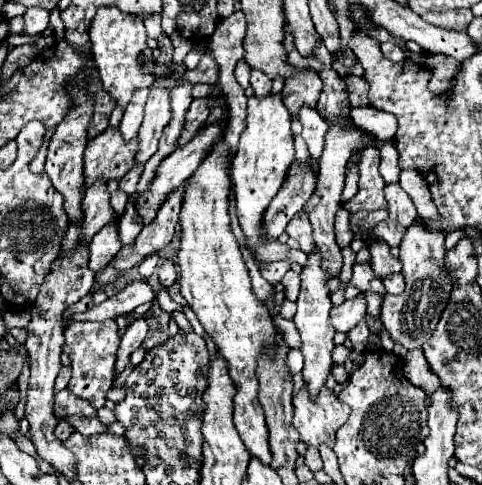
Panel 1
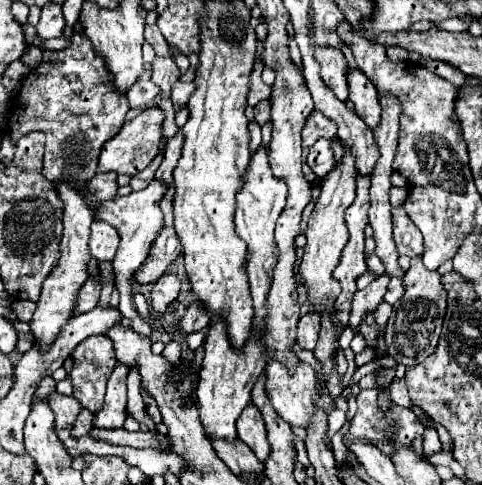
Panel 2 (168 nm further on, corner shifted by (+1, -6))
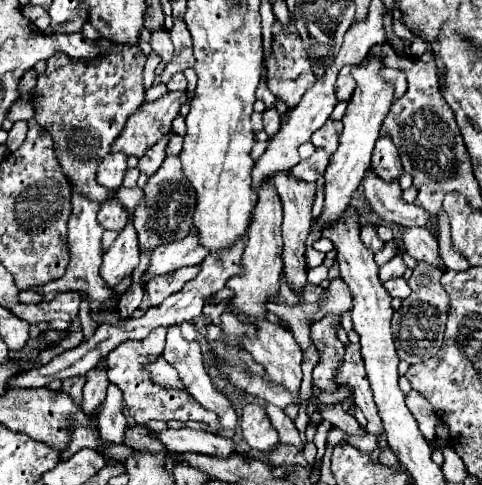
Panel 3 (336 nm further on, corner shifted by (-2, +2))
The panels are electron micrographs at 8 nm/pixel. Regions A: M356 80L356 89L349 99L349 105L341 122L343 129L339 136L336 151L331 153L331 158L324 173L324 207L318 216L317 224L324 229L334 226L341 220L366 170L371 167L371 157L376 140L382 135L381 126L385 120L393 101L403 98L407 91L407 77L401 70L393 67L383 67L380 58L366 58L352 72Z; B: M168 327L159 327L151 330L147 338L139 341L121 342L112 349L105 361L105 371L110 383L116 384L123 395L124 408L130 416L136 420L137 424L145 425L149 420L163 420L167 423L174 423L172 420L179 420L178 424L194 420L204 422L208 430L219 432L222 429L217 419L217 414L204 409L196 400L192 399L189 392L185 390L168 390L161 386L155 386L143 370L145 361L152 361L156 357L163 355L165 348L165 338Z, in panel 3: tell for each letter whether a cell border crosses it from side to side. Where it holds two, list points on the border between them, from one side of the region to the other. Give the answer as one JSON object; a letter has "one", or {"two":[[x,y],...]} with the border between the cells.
{"A":{"two":[[383,68],[378,73],[391,85],[393,100]]},"B":"one"}

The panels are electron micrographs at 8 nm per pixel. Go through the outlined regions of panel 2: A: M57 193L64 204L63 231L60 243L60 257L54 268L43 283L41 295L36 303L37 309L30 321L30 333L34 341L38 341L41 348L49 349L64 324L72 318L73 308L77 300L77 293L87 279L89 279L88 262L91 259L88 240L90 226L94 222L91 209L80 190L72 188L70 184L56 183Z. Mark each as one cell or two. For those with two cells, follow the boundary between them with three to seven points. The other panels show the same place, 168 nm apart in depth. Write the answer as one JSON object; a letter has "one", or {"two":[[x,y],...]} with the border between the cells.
{"A":"one"}

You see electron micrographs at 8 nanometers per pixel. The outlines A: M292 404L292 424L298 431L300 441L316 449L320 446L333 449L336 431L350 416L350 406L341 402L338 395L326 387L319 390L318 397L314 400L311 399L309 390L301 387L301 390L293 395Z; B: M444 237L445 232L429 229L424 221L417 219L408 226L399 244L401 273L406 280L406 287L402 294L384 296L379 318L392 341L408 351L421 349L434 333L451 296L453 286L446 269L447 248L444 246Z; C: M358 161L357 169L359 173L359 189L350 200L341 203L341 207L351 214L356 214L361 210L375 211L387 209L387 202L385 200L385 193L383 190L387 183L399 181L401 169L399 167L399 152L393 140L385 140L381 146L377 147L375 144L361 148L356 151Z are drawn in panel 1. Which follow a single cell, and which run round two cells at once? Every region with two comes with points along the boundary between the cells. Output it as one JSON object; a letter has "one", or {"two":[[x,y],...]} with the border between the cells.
{"A":"one","B":"one","C":{"two":[[378,147],[378,170],[386,183]]}}

